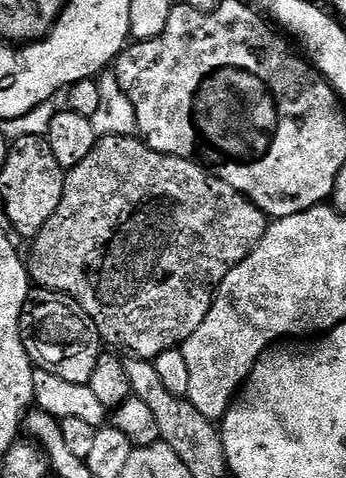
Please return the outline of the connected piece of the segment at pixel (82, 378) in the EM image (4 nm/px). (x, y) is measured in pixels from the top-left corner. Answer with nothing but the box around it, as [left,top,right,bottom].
[22,290,104,385]

